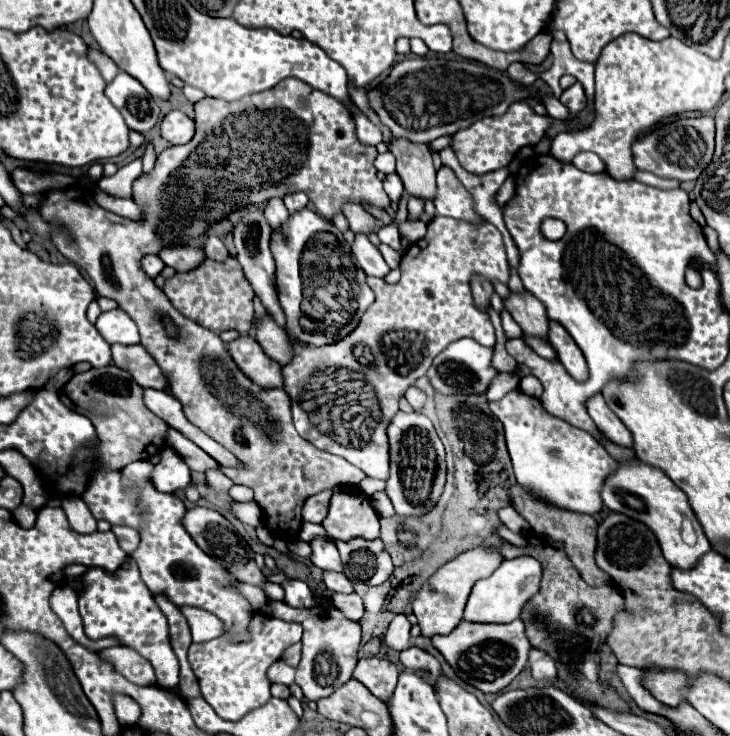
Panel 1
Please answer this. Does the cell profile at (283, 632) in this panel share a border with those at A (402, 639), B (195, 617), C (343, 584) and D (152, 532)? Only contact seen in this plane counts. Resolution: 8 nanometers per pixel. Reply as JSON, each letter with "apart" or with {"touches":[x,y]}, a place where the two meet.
{"A":"apart","B":{"touches":[208,640]},"C":"apart","D":{"touches":[248,631]}}

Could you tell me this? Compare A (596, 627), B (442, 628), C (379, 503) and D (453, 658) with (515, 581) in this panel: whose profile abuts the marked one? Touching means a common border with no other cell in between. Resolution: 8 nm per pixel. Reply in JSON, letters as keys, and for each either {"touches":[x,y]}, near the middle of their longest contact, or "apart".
{"A":{"touches":[540,578]},"B":{"touches":[474,584]},"C":"apart","D":{"touches":[490,623]}}

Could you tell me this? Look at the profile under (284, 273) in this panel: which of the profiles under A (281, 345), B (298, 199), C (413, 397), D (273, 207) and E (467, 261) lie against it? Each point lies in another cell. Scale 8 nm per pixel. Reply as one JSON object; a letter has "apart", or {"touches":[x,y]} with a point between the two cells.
{"A":{"touches":[288,337]},"B":{"touches":[299,209]},"C":"apart","D":{"touches":[282,223]},"E":{"touches":[315,346]}}

